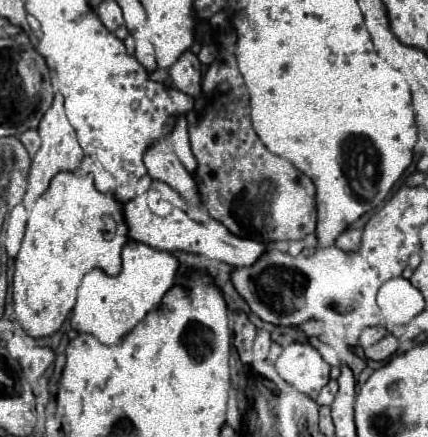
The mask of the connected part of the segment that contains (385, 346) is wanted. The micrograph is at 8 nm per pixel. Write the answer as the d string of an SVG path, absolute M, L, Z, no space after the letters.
M390 333L390 335L386 335L382 341L374 343L374 345L368 347L368 349L364 349L364 355L366 355L368 359L374 359L374 361L384 361L384 359L396 355L398 349L400 349L400 341Z

